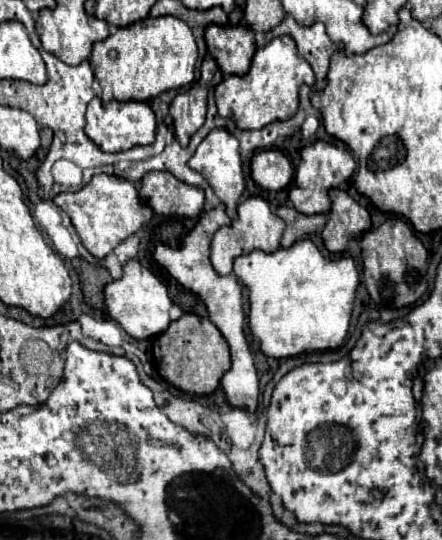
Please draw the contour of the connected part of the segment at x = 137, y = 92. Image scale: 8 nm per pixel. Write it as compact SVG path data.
M147 17L119 27L107 39L93 43L89 63L101 83L103 101L149 101L163 91L179 89L195 79L197 45L185 21L177 17Z

